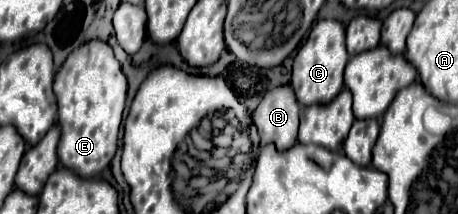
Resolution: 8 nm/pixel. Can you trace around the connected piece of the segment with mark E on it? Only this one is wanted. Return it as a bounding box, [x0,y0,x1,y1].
[53,41,127,179]

